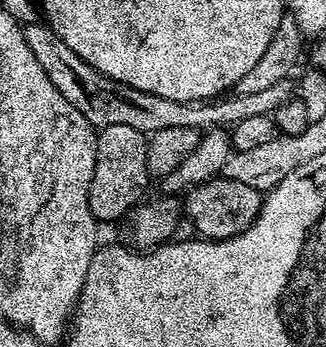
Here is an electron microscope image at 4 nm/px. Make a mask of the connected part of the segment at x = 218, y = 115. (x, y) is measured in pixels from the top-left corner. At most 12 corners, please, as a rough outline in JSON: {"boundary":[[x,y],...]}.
{"boundary":[[46,22],[25,45],[91,126],[144,133],[230,129],[271,115],[292,80],[261,93],[169,101],[105,77]]}

